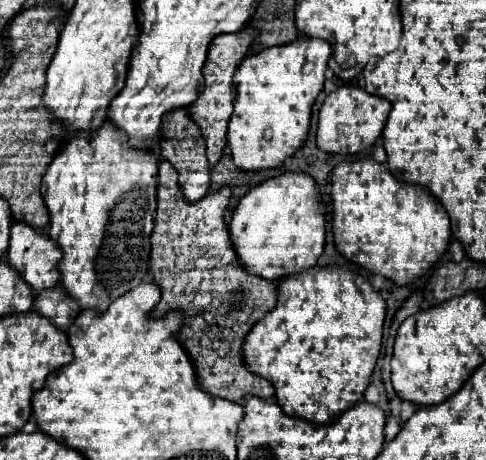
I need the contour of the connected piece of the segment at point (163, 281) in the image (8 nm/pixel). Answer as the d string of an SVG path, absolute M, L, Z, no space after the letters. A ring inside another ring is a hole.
M160 163L160 173L158 173L158 209L156 209L156 219L154 219L154 231L152 231L152 253L150 253L150 273L154 275L152 281L160 287L162 299L158 305L150 311L150 317L158 319L164 317L170 311L180 311L184 321L182 329L178 331L178 341L190 355L196 377L198 377L198 387L204 389L206 393L222 399L230 399L238 403L244 395L254 395L260 399L270 399L274 395L272 385L250 373L242 361L242 343L248 331L254 327L250 317L258 311L258 315L268 313L276 305L276 283L266 281L262 277L250 275L238 261L238 255L234 253L234 247L230 243L228 227L224 223L224 211L228 207L230 199L230 189L222 187L216 193L206 195L198 203L188 203L180 191L178 185L178 173L176 169L168 163Z

